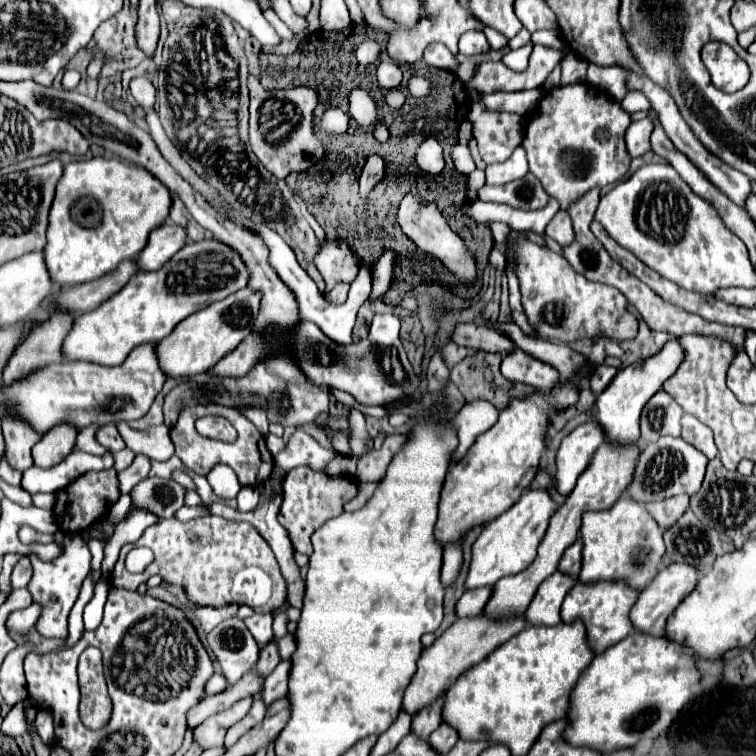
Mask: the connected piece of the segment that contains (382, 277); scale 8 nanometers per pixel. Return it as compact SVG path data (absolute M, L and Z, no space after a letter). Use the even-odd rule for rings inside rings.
M389 247L383 249L383 253L379 255L379 259L373 263L373 269L371 269L371 277L373 277L373 291L369 295L369 301L377 301L379 297L383 297L389 287L391 287L391 281L393 281L393 269L395 269L395 263L397 263L397 253Z

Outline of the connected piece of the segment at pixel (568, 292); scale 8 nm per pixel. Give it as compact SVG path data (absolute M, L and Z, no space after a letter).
M513 233L511 239L519 241L517 277L521 285L523 309L539 337L571 343L585 337L607 337L611 341L627 341L637 335L639 321L627 309L627 299L621 291L585 279L583 275L575 273L575 269L567 263L565 257L553 253L551 249L543 249L531 241L523 241L517 233Z

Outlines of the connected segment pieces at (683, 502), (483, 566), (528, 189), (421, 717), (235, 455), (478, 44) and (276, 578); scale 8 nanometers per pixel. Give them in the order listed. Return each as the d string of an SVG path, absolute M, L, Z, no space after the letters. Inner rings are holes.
M675 495L675 499L665 499L659 503L649 503L649 515L659 523L659 527L669 529L673 527L681 515L689 509L689 495Z
M543 489L525 491L519 501L507 509L503 515L493 519L491 523L483 525L481 535L473 543L473 559L469 565L469 575L465 579L465 589L479 589L479 587L493 587L499 579L521 573L529 567L529 563L537 555L539 541L545 535L549 517L555 513L557 503L547 495Z
M527 173L523 179L511 181L501 187L483 187L479 191L479 199L507 203L517 209L539 209L547 203L547 191L541 187L535 175Z
M439 699L439 703L435 703L435 707L427 707L427 711L419 711L419 715L413 717L411 733L419 739L427 739L427 735L431 735L431 731L435 731L435 727L439 727L443 721L443 719L439 719L441 707L443 707L443 699Z
M191 405L191 407L185 407L181 411L175 427L171 429L171 441L175 445L175 455L183 461L185 467L195 471L197 475L207 475L215 465L225 463L237 473L241 487L247 487L247 485L255 487L255 485L259 485L259 483L263 483L271 477L273 457L265 447L263 435L255 429L255 425L249 419L245 419L239 411L235 411L231 407L223 407L223 405ZM203 415L223 415L223 417L227 417L239 433L237 441L235 443L223 443L223 441L215 441L215 439L199 435L197 429L195 429L195 421Z
M467 31L461 39L459 39L459 53L465 57L471 55L483 55L487 53L491 47L485 39L485 35L481 31Z
M205 517L205 519L193 519L187 523L181 523L177 519L161 519L155 525L151 525L139 541L127 543L121 549L121 555L115 563L115 569L111 573L111 585L135 591L143 581L147 581L151 575L161 575L163 581L171 585L183 587L187 599L199 607L225 607L235 603L231 597L231 585L237 571L243 567L261 567L273 581L273 591L269 601L255 607L257 613L273 613L275 609L283 607L285 603L285 579L279 573L277 559L267 547L267 541L251 527L249 523L227 523L221 517ZM133 547L151 547L155 553L155 561L143 571L143 573L129 573L125 569L125 555Z

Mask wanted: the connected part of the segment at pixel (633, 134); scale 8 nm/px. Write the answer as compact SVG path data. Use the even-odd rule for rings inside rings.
M639 111L631 115L631 119L633 122L635 121L635 123L631 123L631 127L627 129L627 135L625 135L627 149L629 149L631 157L639 157L639 155L643 155L645 151L651 149L649 137L651 137L655 125L653 125L653 121L647 117L648 113L648 111Z

